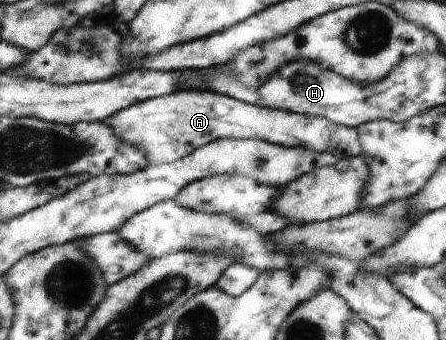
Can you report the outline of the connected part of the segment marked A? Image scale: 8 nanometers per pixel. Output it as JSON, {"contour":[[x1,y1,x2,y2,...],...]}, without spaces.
{"contour":[[178,90,120,110,106,119,114,135,144,152,149,163,169,164,222,138,264,140,282,147,303,147,334,154,338,159,360,156,356,128,336,125,320,116,247,104,210,90]]}

